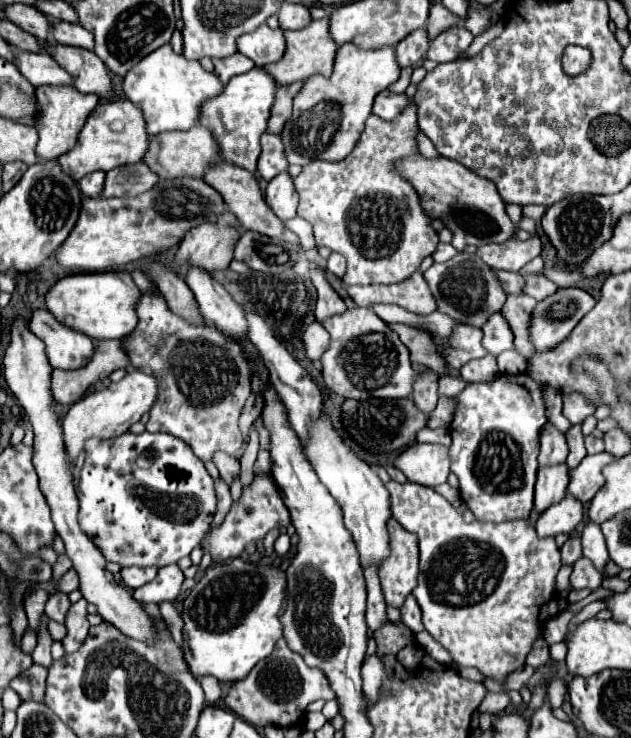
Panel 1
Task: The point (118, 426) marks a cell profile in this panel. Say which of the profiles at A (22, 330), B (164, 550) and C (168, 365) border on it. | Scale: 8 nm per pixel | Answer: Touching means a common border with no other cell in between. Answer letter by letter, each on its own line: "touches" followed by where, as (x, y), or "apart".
A: touches (64, 444)
B: touches (104, 438)
C: touches (156, 383)

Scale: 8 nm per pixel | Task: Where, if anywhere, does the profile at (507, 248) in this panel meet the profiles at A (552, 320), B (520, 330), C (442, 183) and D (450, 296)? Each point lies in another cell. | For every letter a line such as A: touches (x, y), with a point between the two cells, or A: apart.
A: apart
B: apart
C: touches (496, 242)
D: touches (484, 262)

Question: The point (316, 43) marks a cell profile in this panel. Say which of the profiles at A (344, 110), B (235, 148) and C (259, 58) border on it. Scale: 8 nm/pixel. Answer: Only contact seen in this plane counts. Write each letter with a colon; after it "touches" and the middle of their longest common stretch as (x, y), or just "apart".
A: touches (331, 71)
B: touches (270, 76)
C: touches (282, 54)

